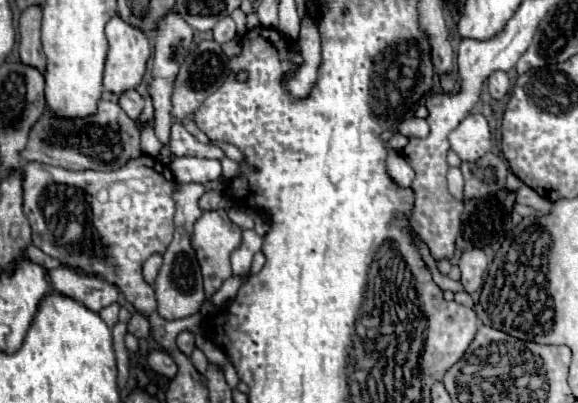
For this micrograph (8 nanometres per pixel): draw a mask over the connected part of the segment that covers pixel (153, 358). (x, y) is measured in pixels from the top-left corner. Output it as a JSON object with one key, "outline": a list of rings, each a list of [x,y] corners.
{"outline":[[[152,350],[152,352],[148,354],[148,366],[150,366],[154,372],[164,374],[164,376],[168,376],[168,378],[172,378],[172,376],[178,372],[176,362],[174,362],[166,352],[162,352],[162,350]]]}

